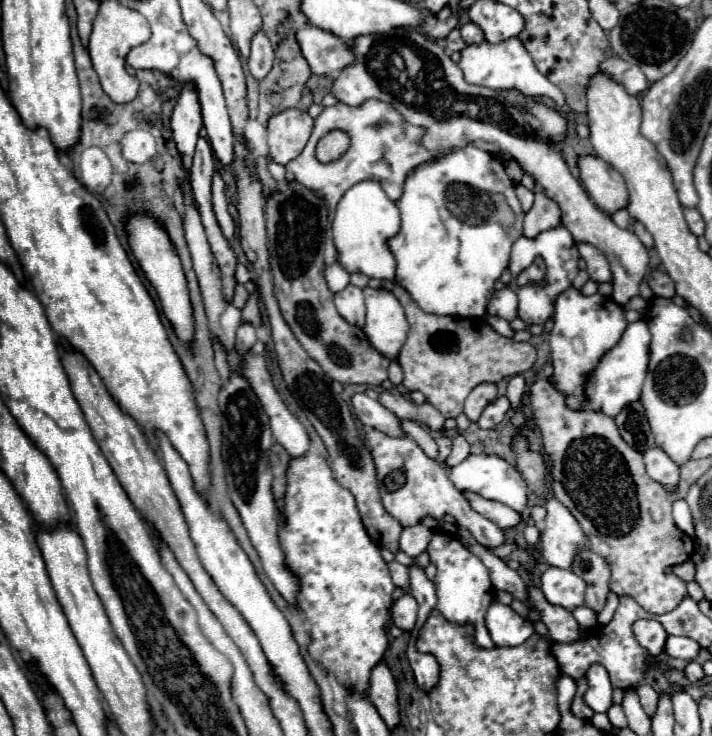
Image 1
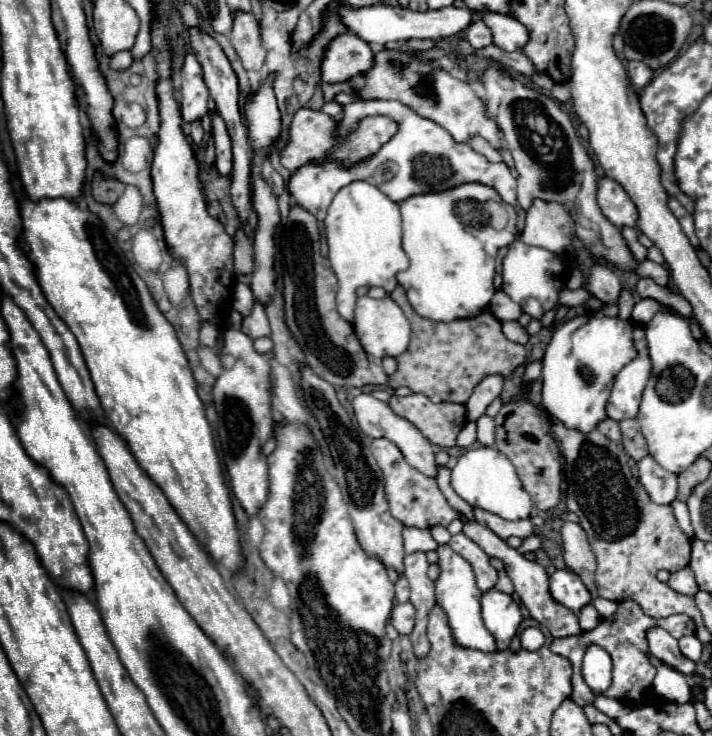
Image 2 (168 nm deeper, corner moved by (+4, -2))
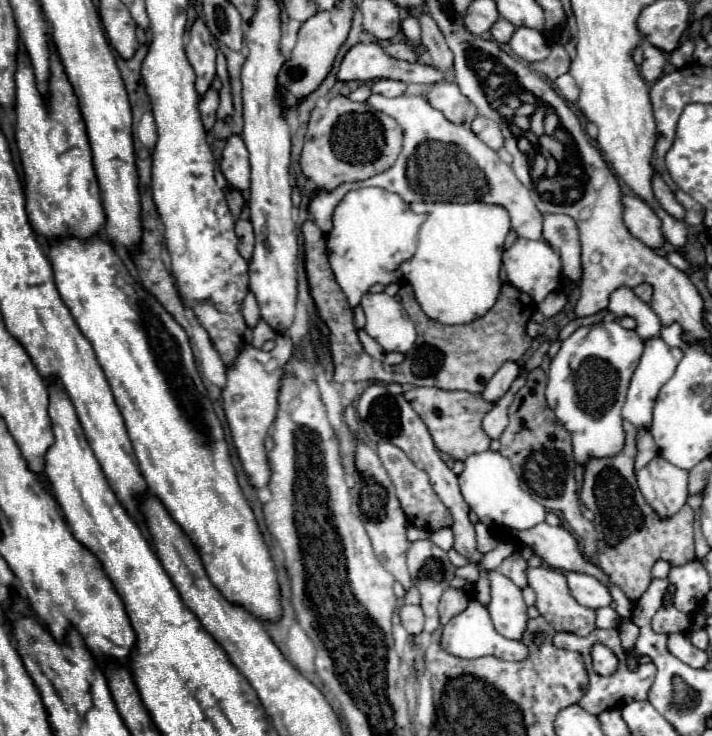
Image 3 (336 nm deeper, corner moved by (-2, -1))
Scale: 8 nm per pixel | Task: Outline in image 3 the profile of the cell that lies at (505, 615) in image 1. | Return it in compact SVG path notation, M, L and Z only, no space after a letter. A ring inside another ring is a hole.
M498 571L488 573L490 579L490 617L500 635L506 639L520 641L526 631L526 603L522 599L520 587L516 587L508 577Z

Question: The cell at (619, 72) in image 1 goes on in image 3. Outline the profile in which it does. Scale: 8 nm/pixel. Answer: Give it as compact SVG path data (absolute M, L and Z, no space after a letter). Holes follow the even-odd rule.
M642 41L642 51L644 51L644 63L640 65L640 73L646 81L656 81L666 65L666 55L660 49L654 49L654 45L650 45L648 41Z

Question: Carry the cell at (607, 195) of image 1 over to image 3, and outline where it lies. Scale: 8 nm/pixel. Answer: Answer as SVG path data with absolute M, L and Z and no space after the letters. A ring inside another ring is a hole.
M628 195L622 199L622 203L624 203L624 223L628 231L650 249L660 249L666 243L666 239L660 229L662 221L654 213L654 209L642 199Z

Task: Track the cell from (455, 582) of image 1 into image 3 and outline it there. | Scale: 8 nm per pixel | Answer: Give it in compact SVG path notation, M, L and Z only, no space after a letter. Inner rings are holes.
M470 599L470 605L464 613L456 615L442 631L442 639L440 645L446 653L454 655L454 657L464 657L464 659L476 659L476 657L484 657L484 655L496 655L500 659L506 661L522 661L528 657L528 647L522 641L512 641L502 637L500 633L496 633L488 609L482 607L476 599Z

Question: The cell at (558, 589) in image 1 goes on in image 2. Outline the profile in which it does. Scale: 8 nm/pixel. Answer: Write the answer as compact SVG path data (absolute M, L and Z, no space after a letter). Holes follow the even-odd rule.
M556 570L550 576L550 594L558 604L570 608L572 612L578 612L580 608L592 602L592 594L586 590L582 580L570 570Z

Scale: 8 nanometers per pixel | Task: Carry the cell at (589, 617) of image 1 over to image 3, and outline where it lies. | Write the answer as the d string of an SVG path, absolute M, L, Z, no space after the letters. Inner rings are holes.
M602 607L596 611L596 627L618 629L620 623L622 623L622 617L612 607Z

